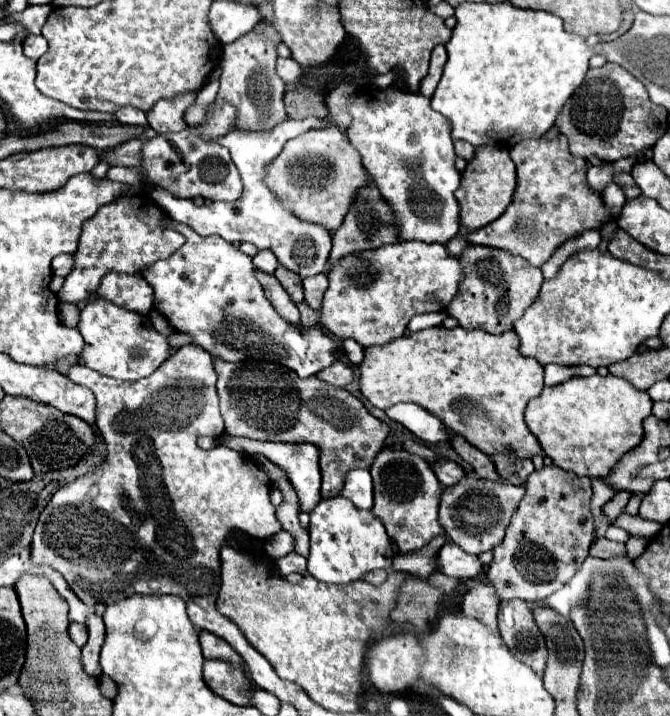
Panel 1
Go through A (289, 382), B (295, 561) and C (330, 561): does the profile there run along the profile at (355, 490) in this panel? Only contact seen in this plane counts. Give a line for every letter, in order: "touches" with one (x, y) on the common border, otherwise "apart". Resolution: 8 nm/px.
A: touches (346, 474)
B: apart
C: touches (354, 504)

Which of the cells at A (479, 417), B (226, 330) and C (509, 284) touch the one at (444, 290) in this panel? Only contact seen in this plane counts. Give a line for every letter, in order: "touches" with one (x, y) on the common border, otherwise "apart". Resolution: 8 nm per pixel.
A: touches (385, 342)
B: touches (330, 333)
C: touches (459, 284)

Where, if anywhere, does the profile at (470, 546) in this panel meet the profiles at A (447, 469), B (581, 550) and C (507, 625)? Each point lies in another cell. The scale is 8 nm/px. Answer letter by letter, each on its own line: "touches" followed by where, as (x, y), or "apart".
A: touches (456, 483)
B: touches (503, 536)
C: apart

